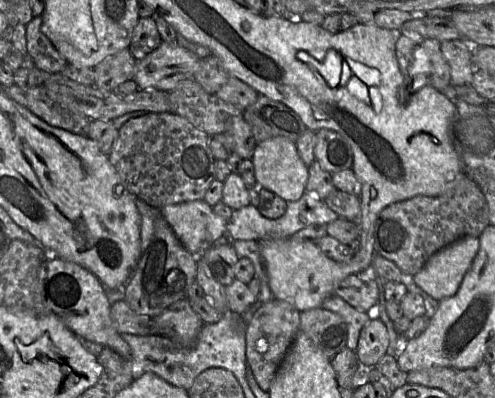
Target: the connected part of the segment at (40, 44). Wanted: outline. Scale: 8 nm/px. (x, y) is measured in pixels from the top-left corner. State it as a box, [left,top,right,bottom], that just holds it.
[26,17,68,73]

